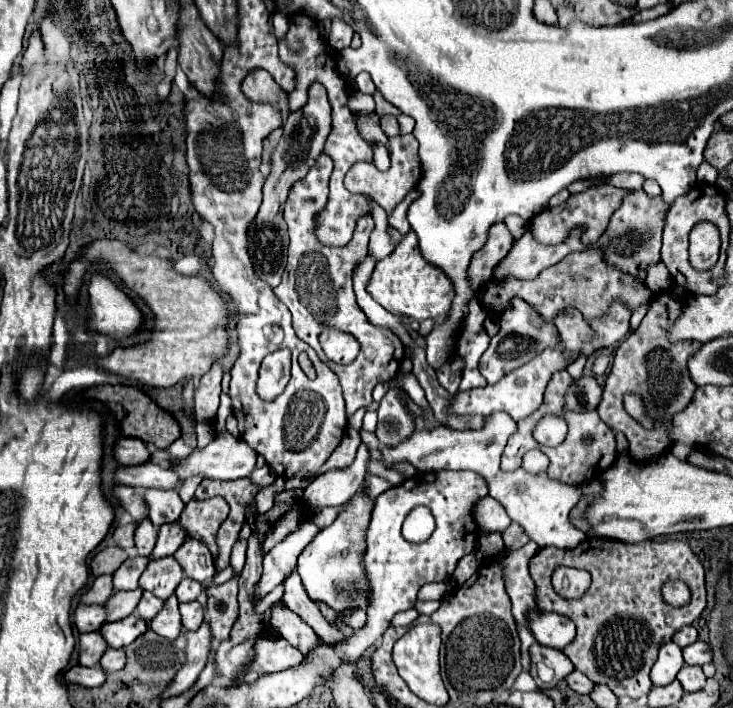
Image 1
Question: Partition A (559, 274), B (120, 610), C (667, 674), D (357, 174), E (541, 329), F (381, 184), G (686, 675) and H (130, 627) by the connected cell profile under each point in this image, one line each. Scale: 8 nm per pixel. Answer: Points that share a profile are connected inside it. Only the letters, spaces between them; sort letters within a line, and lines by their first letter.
A
B
C
D F
E
G
H

